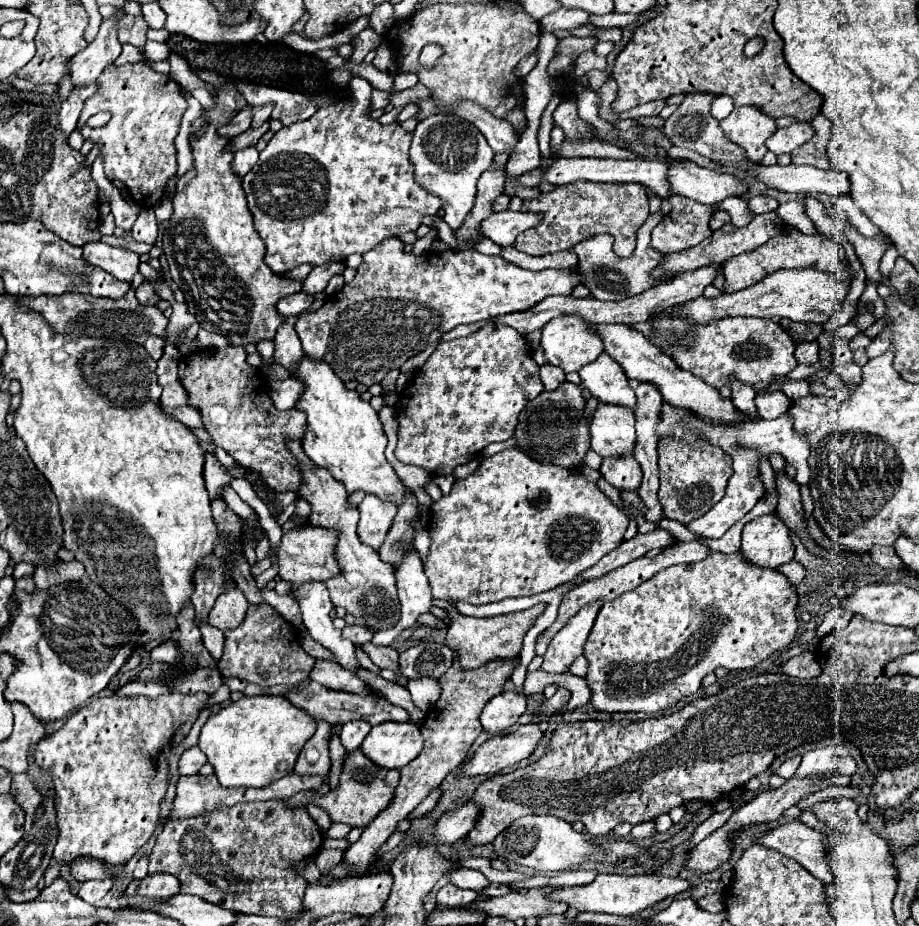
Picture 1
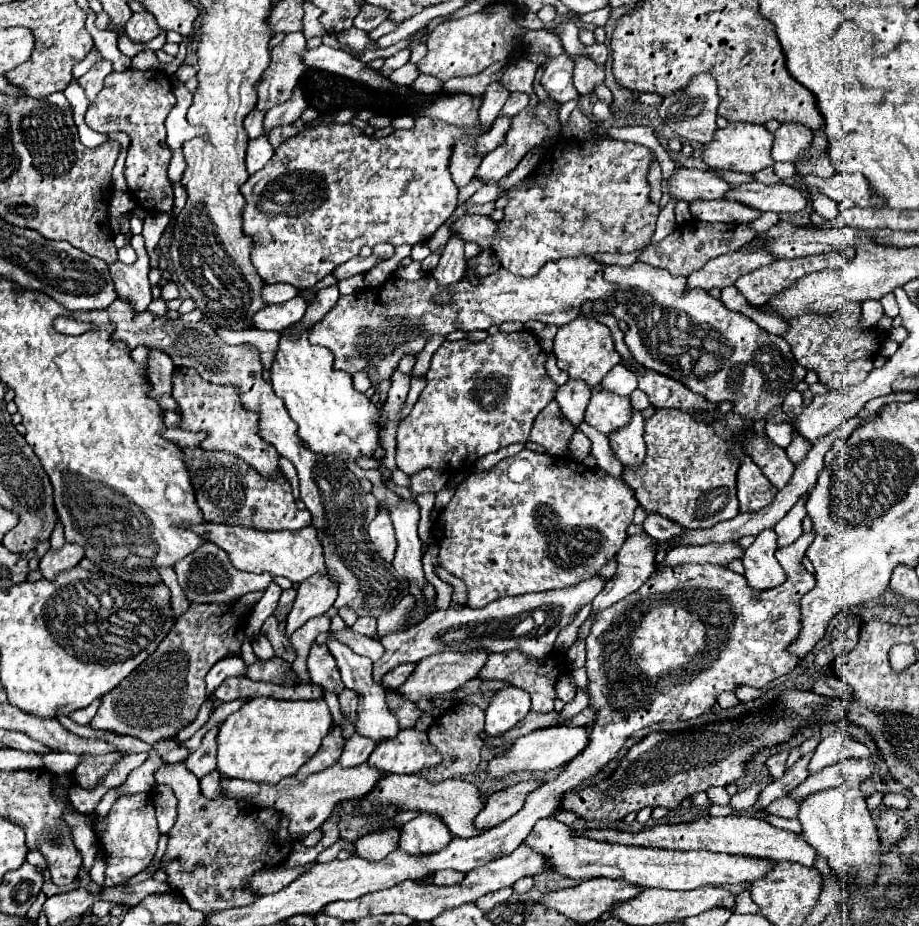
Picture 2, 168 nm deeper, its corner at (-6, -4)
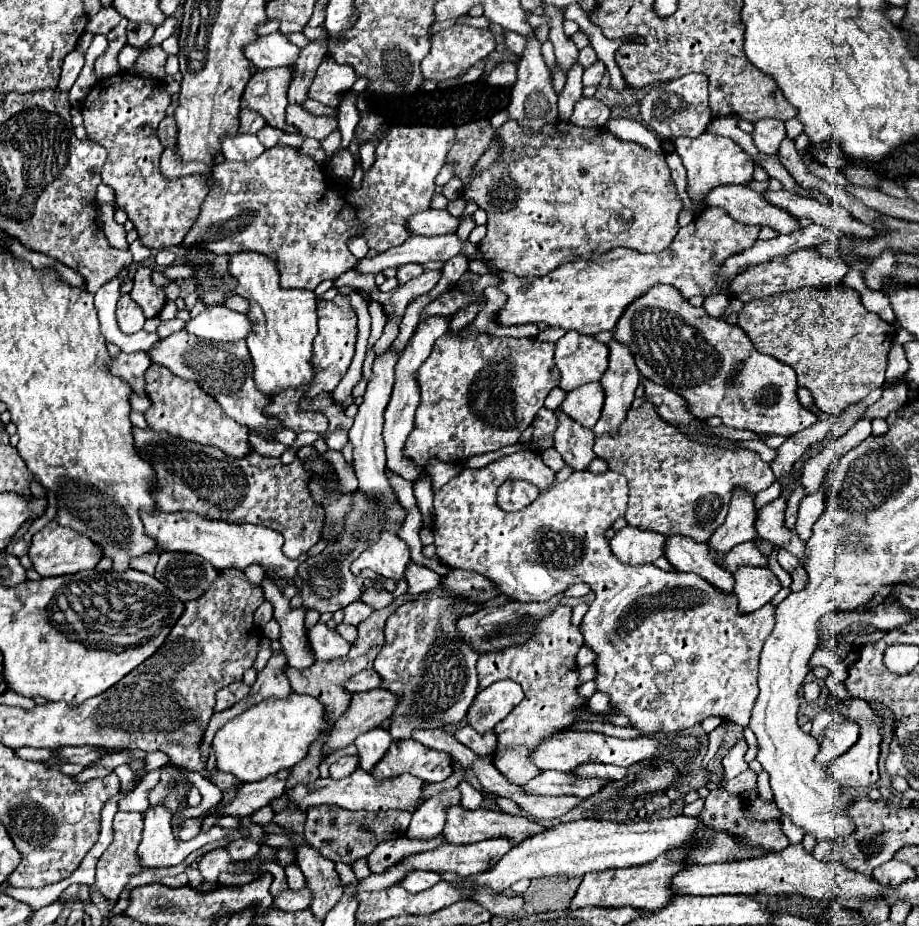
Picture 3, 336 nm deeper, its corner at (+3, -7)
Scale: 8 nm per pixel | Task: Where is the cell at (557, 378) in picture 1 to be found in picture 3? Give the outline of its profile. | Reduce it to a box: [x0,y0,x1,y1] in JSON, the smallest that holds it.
[553,409,595,471]

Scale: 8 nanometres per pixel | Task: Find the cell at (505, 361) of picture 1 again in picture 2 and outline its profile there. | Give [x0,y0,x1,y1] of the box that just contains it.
[396,332,556,474]

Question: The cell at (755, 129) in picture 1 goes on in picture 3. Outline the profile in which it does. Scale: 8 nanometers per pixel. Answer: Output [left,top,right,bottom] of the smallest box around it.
[675,131,753,227]

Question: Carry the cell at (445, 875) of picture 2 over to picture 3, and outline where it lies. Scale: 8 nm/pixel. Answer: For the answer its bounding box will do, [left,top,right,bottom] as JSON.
[399,871,441,893]

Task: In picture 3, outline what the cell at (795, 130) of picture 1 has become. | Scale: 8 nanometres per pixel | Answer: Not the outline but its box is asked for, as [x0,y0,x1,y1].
[753,119,785,155]

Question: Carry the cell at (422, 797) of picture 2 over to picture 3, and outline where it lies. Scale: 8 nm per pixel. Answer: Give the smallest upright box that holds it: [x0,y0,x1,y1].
[445,805,545,845]

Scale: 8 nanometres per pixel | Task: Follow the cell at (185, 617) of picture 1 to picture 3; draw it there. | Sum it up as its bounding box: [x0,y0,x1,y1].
[129,551,159,575]

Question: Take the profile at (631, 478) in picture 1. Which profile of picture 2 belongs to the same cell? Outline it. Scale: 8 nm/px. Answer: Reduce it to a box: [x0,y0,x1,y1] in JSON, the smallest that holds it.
[610,410,646,468]

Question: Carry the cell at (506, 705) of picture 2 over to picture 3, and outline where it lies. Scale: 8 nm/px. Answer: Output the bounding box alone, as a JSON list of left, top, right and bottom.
[467,679,523,733]

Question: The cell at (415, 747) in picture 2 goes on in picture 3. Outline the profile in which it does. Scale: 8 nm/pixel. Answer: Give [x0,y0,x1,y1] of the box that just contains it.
[371,739,453,783]

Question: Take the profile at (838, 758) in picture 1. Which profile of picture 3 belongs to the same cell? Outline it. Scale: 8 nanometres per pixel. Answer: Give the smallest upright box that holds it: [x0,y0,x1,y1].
[817,721,859,765]

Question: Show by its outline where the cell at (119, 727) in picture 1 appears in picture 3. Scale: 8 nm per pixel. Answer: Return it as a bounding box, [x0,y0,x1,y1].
[95,811,143,903]

